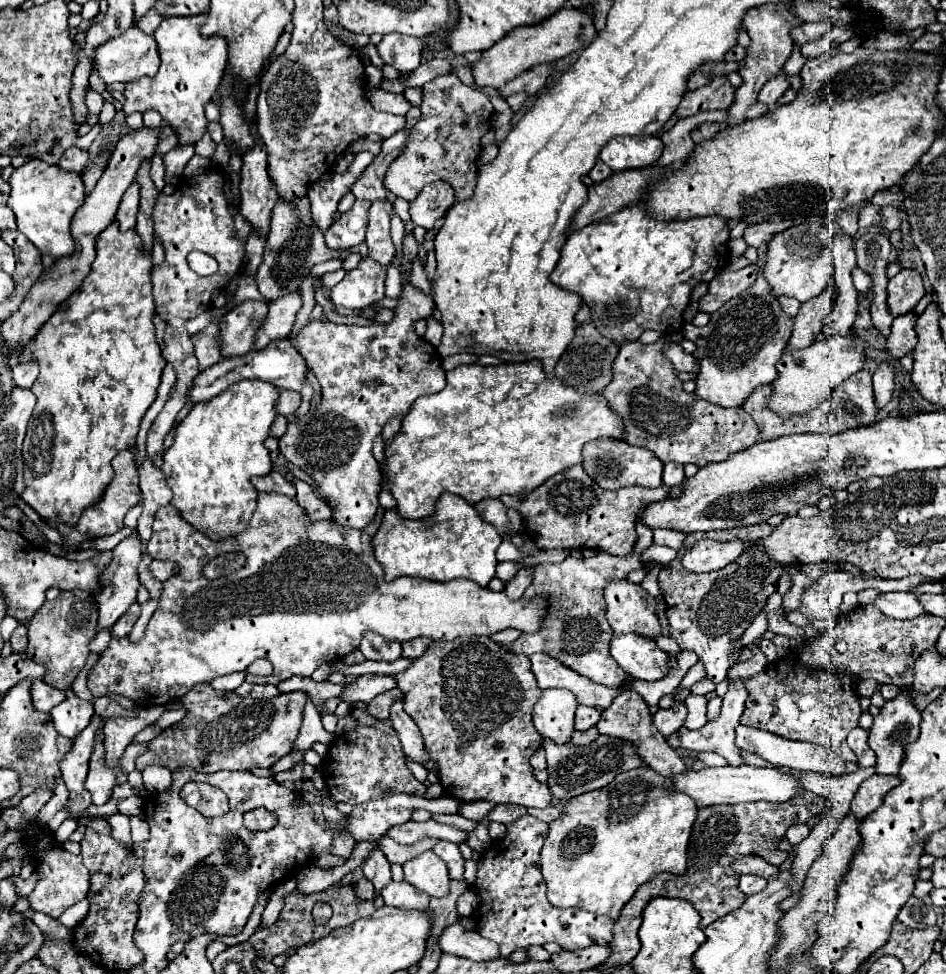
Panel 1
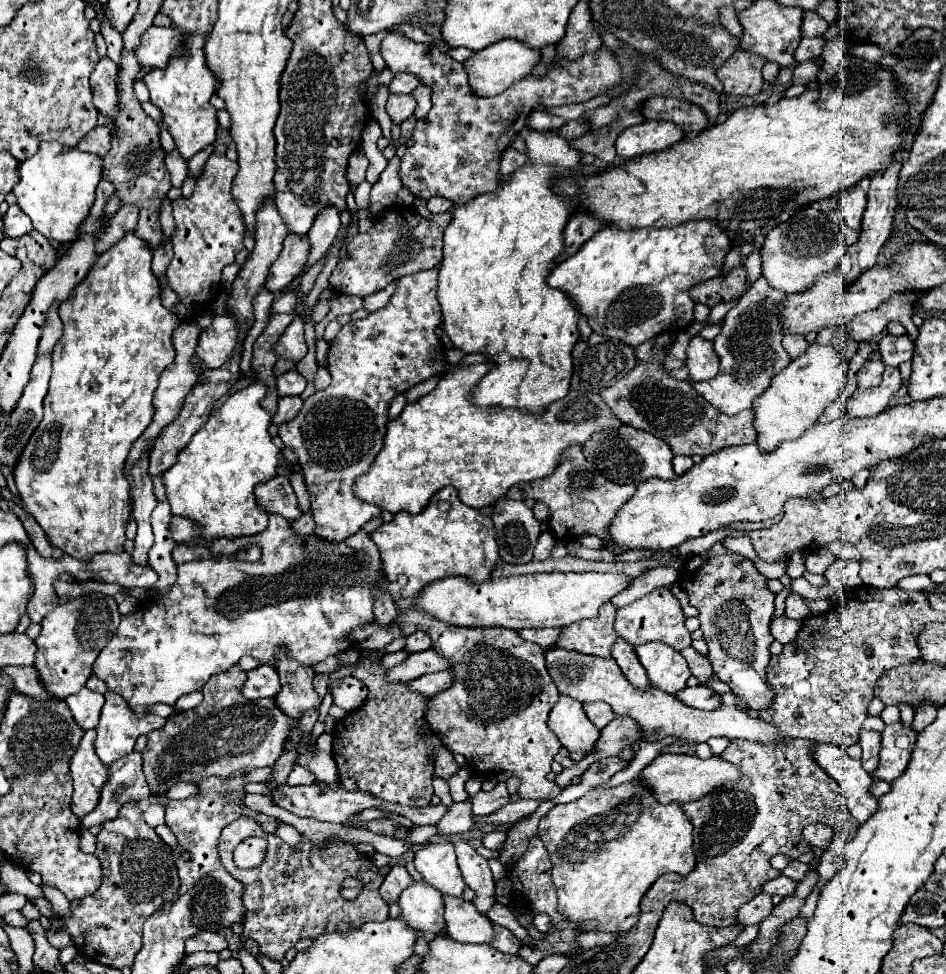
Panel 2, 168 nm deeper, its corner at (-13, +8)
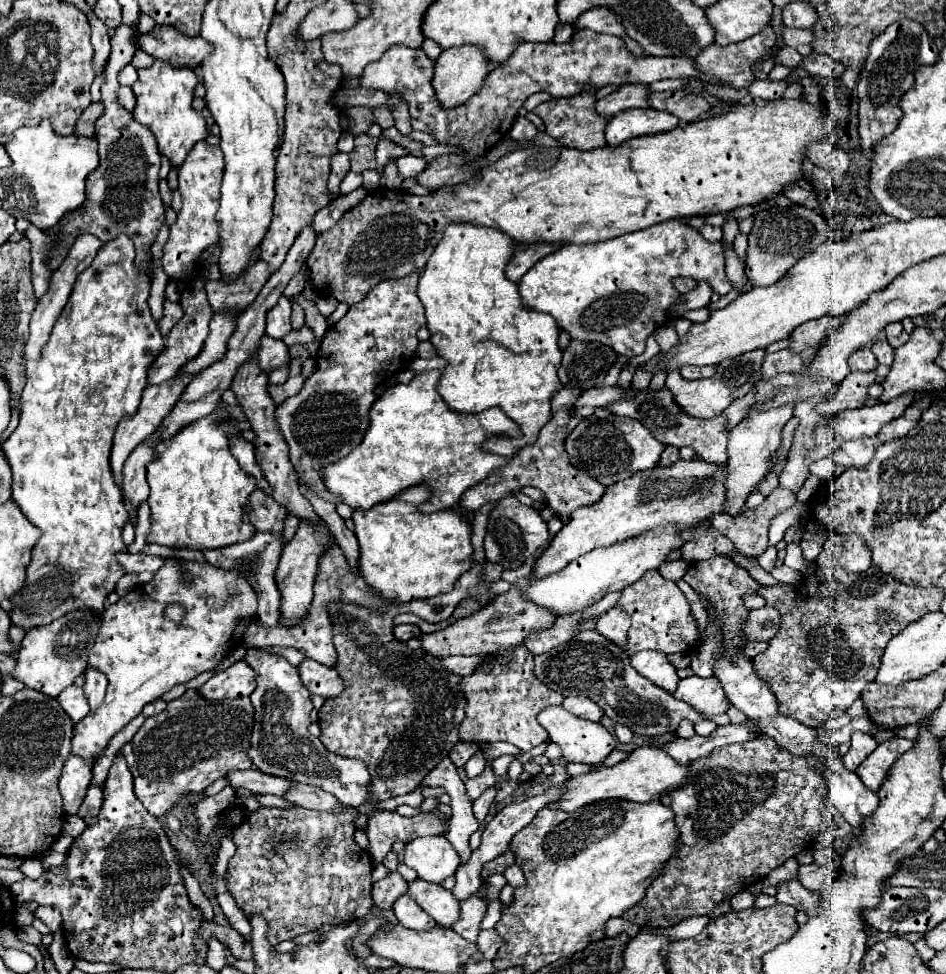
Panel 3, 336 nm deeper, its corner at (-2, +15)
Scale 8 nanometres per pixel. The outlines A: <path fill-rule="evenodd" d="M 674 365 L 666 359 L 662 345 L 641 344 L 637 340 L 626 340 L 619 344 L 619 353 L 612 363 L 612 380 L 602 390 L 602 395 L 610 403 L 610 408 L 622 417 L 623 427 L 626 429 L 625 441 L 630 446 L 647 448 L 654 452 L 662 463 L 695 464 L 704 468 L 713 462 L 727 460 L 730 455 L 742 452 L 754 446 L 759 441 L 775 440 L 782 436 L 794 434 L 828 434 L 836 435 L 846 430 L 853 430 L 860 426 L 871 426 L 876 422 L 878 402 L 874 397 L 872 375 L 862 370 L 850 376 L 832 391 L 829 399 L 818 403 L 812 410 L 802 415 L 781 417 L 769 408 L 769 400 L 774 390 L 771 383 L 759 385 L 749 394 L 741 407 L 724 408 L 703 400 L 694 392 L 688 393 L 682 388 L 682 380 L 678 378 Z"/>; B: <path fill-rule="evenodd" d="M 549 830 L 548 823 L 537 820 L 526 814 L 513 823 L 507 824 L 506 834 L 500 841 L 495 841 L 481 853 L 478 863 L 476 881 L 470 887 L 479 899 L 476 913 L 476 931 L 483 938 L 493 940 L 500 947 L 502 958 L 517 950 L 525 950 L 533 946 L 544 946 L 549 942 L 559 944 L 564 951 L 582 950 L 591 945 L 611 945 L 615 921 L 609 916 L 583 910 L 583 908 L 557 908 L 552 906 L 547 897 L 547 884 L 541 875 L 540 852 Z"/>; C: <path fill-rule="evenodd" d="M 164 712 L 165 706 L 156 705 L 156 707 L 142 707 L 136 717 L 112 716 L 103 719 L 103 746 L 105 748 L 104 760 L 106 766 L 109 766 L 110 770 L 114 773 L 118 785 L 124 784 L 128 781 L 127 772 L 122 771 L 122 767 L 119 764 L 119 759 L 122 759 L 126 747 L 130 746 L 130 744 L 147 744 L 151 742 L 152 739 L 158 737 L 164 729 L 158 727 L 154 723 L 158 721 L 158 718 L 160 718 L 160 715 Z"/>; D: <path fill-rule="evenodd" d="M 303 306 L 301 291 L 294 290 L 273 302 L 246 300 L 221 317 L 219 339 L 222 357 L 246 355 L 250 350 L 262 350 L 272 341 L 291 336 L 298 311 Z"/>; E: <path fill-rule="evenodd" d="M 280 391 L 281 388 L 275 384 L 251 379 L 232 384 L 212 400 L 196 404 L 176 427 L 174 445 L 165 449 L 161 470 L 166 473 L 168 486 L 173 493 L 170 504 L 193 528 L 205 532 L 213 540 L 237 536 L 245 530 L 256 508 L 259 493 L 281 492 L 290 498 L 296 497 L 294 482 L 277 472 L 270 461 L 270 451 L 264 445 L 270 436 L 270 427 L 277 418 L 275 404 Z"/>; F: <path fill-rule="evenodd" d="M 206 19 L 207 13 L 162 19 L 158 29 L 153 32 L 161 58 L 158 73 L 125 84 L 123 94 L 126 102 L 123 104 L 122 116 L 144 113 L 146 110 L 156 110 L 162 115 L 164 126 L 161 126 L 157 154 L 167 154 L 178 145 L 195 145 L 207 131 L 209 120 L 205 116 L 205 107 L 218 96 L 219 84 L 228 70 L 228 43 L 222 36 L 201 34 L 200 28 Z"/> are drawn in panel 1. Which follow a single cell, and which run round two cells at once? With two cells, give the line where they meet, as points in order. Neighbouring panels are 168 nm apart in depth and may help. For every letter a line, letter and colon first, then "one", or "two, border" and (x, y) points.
A: two, border (741, 406), (757, 426), (756, 439), (758, 441)
B: one
C: two, border (153, 724), (144, 727), (133, 738), (132, 743)
D: two, border (269, 303), (265, 318), (255, 332), (254, 348)
E: two, border (274, 468), (266, 475), (255, 476), (250, 481), (259, 492)
F: two, border (164, 126), (168, 124), (175, 131), (179, 144)

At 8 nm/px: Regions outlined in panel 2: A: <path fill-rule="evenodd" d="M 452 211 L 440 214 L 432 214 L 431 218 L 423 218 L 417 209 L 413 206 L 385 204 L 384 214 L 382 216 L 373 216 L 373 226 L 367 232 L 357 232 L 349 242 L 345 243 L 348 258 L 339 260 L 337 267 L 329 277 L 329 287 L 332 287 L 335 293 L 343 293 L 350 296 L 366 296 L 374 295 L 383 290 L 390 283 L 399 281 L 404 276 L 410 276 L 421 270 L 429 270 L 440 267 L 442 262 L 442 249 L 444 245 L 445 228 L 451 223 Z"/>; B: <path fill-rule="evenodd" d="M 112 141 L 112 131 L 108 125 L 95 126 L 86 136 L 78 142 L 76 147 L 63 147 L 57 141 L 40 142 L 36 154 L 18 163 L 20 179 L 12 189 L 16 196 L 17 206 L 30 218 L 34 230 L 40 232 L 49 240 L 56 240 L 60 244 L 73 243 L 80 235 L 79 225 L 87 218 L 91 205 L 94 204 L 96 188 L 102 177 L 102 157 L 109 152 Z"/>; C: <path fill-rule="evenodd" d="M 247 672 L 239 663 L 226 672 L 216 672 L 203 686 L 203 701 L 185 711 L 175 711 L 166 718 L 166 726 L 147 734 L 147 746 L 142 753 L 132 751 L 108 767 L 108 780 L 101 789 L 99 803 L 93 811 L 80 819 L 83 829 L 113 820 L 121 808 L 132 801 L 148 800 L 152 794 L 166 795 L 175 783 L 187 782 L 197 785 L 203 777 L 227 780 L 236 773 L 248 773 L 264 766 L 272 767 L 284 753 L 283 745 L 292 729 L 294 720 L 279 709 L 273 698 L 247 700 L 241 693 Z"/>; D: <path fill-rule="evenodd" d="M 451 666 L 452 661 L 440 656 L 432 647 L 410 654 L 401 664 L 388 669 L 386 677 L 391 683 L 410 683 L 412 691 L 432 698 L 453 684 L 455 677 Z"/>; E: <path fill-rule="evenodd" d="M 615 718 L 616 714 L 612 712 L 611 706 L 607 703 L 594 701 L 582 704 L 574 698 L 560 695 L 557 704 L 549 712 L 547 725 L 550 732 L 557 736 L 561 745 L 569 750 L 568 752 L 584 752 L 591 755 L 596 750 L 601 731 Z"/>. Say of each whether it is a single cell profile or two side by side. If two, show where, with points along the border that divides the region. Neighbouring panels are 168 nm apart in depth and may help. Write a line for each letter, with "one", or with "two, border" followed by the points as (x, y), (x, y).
A: one
B: two, border (76, 147), (89, 152), (101, 157)
C: two, border (142, 753), (141, 768), (151, 794)
D: two, border (449, 669), (430, 671), (419, 675), (409, 682)
E: two, border (583, 704), (582, 709), (584, 713), (601, 730)

